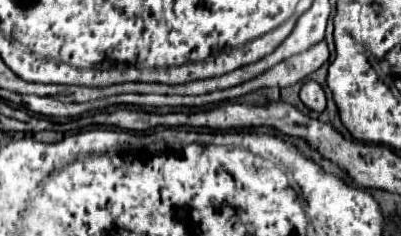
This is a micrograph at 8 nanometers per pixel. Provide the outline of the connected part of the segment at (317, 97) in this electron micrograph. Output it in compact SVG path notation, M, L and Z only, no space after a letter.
M317 81L303 83L303 87L301 87L301 101L309 109L321 113L325 109L325 91L323 91L323 87Z

